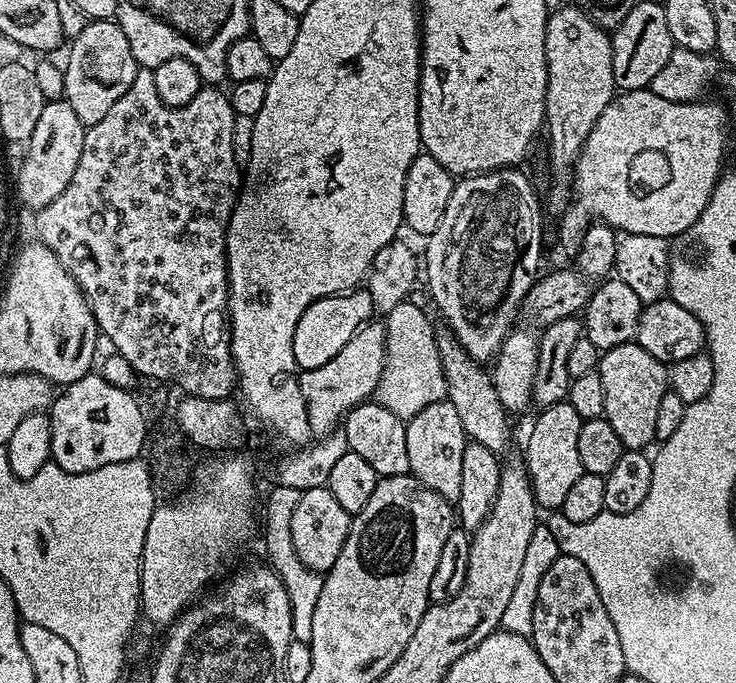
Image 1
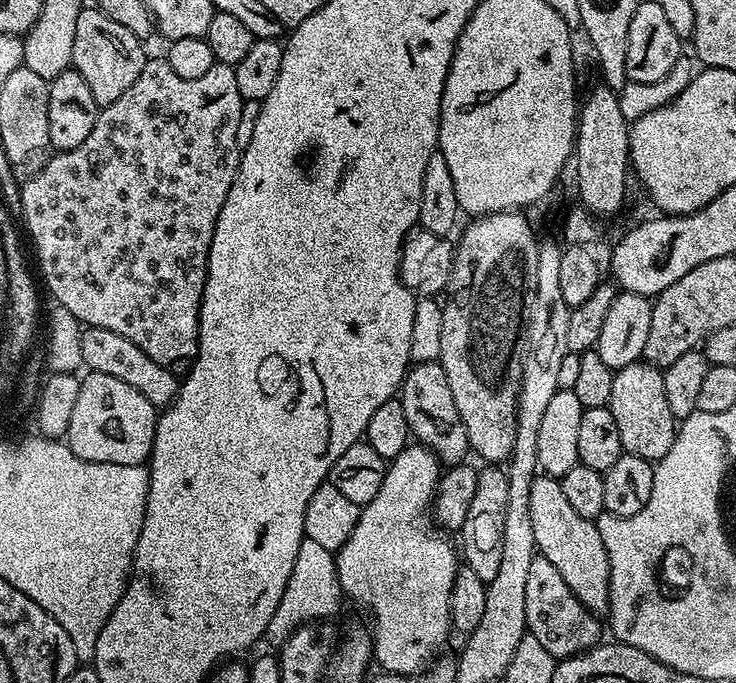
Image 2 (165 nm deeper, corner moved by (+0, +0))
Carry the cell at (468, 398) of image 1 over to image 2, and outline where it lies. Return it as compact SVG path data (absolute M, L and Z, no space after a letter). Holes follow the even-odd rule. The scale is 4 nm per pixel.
M543 474L536 476L528 488L526 517L533 523L537 549L542 556L555 564L573 594L588 609L597 614L603 613L608 607L609 564L595 523L582 519L571 509L570 502L563 497L557 479Z

